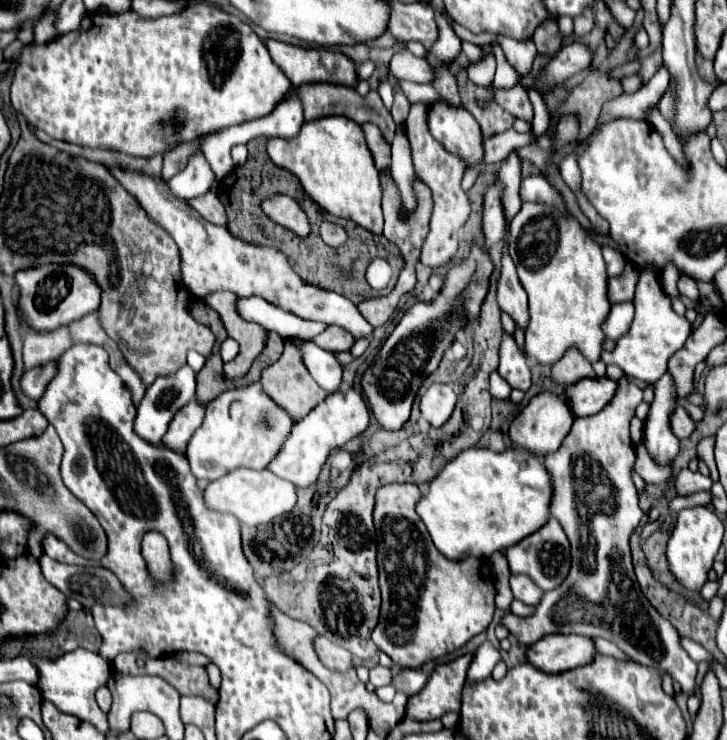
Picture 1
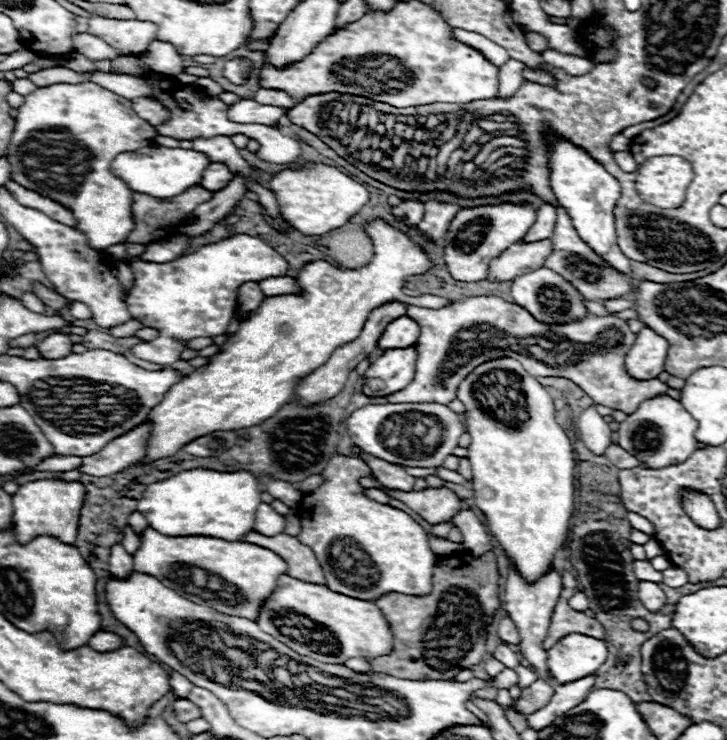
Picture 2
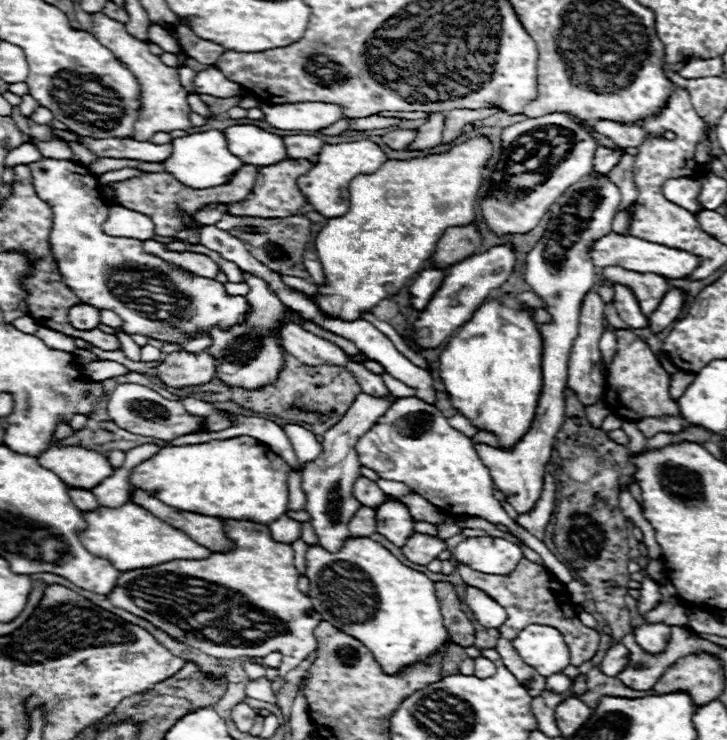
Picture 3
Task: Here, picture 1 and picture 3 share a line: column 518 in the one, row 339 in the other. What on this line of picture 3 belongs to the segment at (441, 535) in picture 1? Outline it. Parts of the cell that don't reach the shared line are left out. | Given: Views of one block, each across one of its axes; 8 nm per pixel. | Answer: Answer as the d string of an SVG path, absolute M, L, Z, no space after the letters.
M496 300L484 302L448 340L440 354L440 378L458 414L466 416L476 428L496 434L502 448L514 448L514 444L528 432L542 392L542 338L538 324L534 324L528 314L528 308L506 308Z

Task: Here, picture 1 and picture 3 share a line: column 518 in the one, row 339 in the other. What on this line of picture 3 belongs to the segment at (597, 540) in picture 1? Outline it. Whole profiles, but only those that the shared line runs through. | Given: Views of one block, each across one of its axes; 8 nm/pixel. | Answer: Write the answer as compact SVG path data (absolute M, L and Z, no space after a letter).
M616 330L616 356L610 362L606 404L610 410L626 420L642 420L648 416L678 416L678 404L670 400L670 374L662 368L658 358L650 352L648 344L630 330Z

